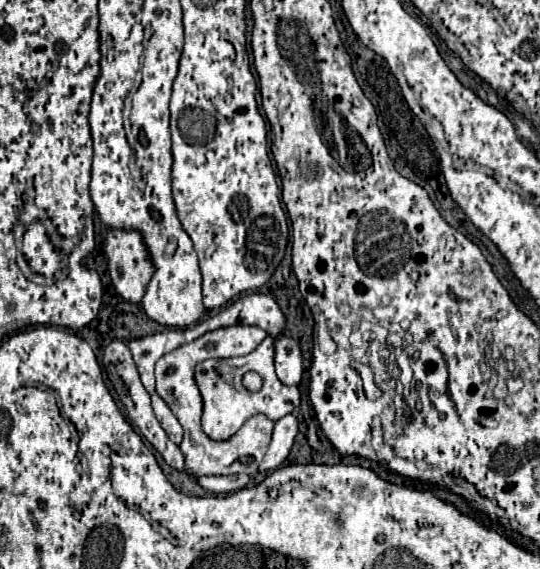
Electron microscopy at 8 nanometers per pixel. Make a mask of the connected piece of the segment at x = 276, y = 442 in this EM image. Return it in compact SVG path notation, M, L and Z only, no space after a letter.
M291 413L281 417L279 421L275 421L275 429L273 429L273 439L269 443L269 451L265 453L265 457L263 457L261 465L259 465L261 473L281 467L281 463L287 459L287 455L289 455L289 451L293 447L295 435L299 432L298 425L297 418Z

